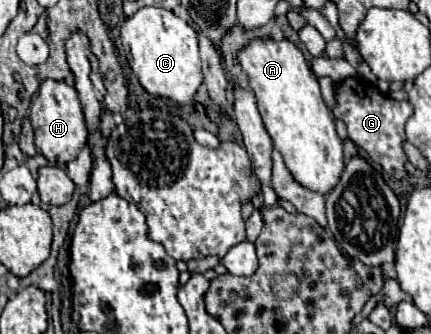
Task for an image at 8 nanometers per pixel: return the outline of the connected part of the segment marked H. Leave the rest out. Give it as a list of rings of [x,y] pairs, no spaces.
[[[44,80],[28,108],[28,118],[34,128],[36,148],[46,156],[48,162],[54,162],[58,166],[68,164],[70,160],[74,160],[80,154],[80,150],[88,142],[88,128],[86,128],[86,120],[82,114],[78,94],[66,82]]]

